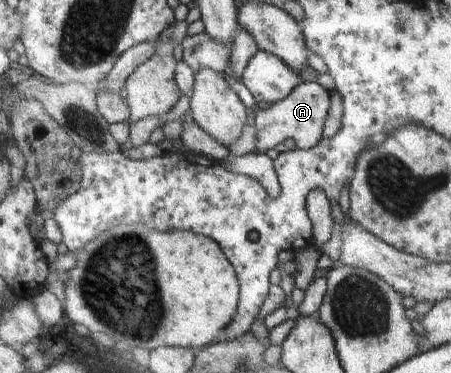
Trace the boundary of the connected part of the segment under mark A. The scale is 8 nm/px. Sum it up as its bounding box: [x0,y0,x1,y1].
[255,82,331,154]

